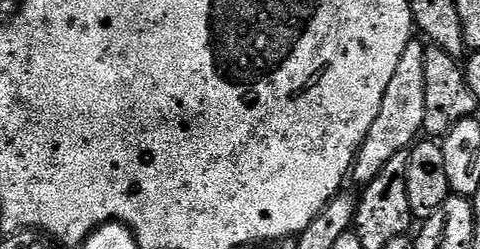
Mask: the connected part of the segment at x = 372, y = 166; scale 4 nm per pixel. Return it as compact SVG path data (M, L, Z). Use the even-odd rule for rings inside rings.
M411 38L408 46L404 46L404 54L400 54L400 63L396 65L396 71L392 74L392 82L388 82L388 90L384 90L384 102L380 102L376 122L372 122L364 142L358 147L358 155L354 158L352 180L354 176L358 186L370 184L372 178L376 178L376 174L380 174L384 166L388 166L388 158L407 151L423 131L426 49L427 45L421 39Z

